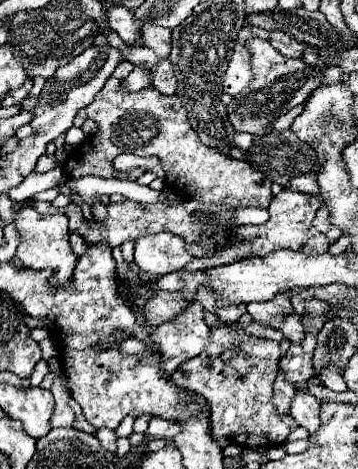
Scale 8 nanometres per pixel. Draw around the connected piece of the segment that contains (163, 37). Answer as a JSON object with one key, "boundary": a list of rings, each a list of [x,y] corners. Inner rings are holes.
{"boundary":[[[144,24],[144,46],[156,52],[160,58],[168,58],[170,54],[170,30],[154,24]]]}

